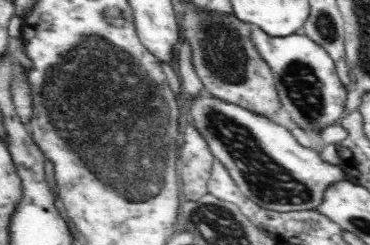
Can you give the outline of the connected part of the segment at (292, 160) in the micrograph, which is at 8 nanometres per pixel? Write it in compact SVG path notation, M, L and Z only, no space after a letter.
M198 93L188 100L188 114L192 127L202 135L238 188L262 208L278 212L315 210L323 202L326 188L346 179L338 165L324 163L316 151L300 145L284 126L238 104Z

